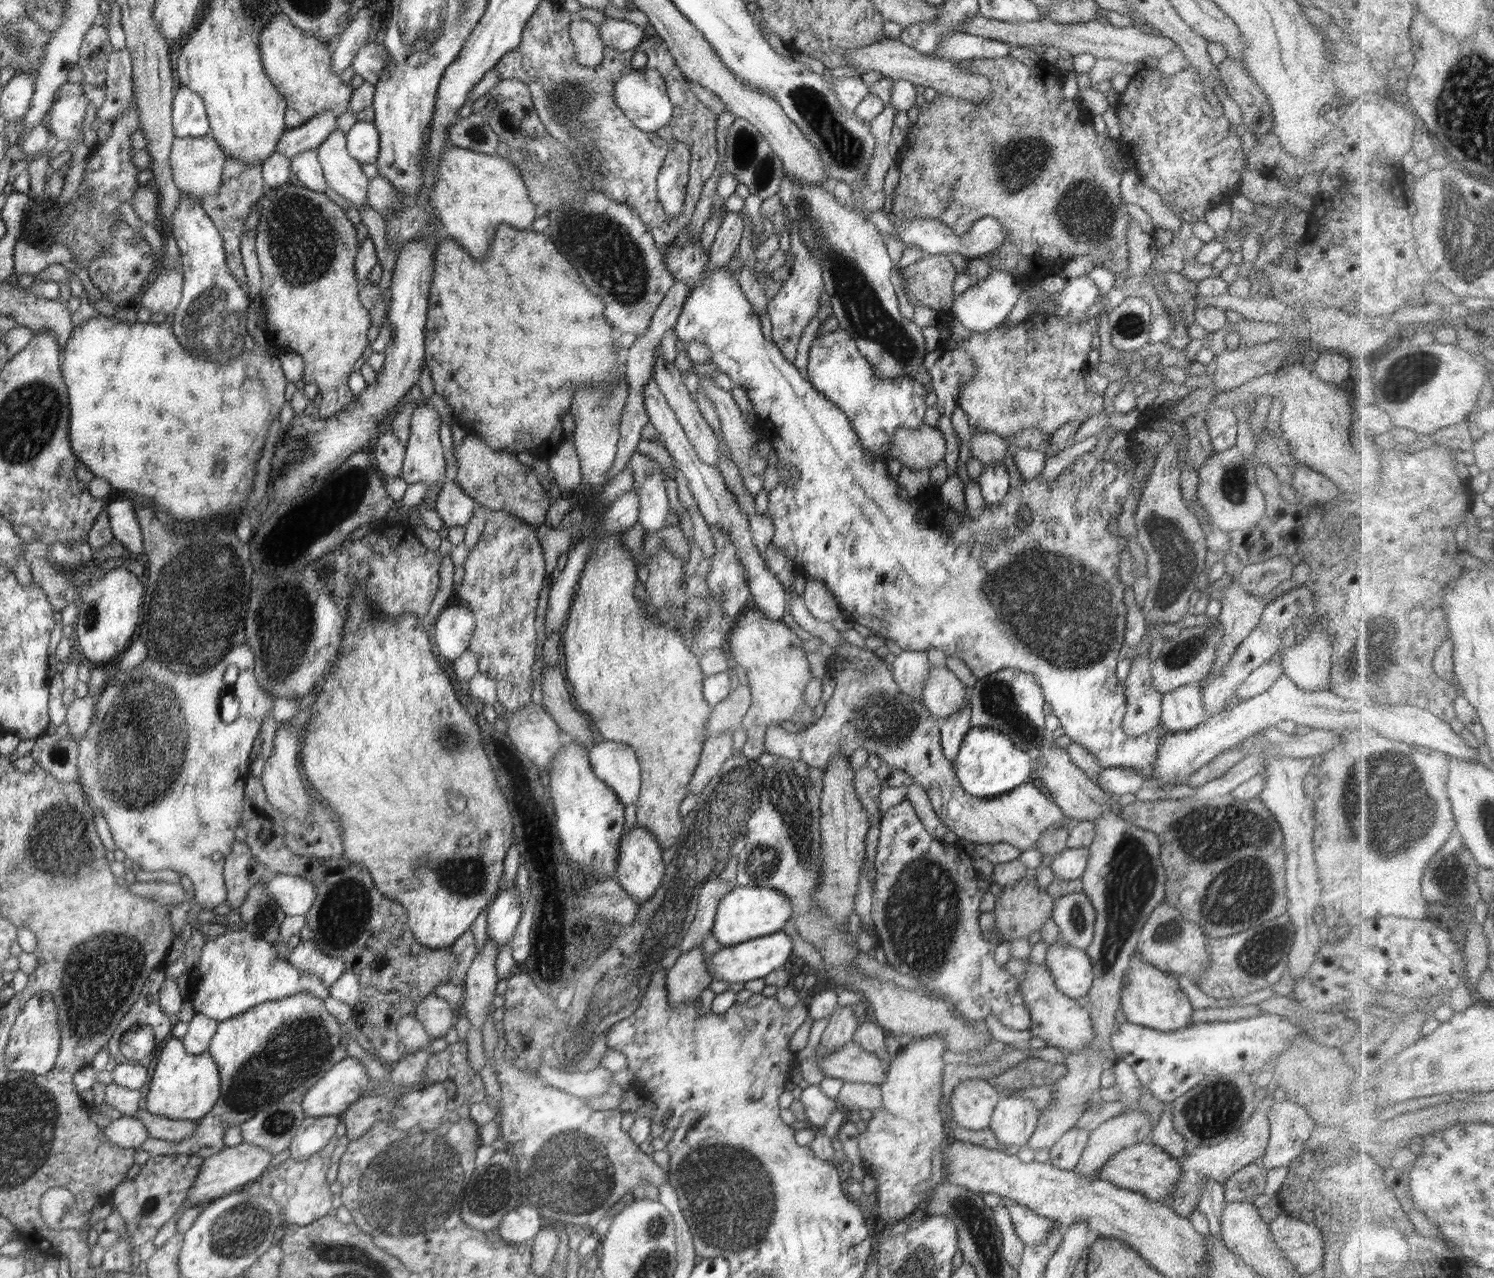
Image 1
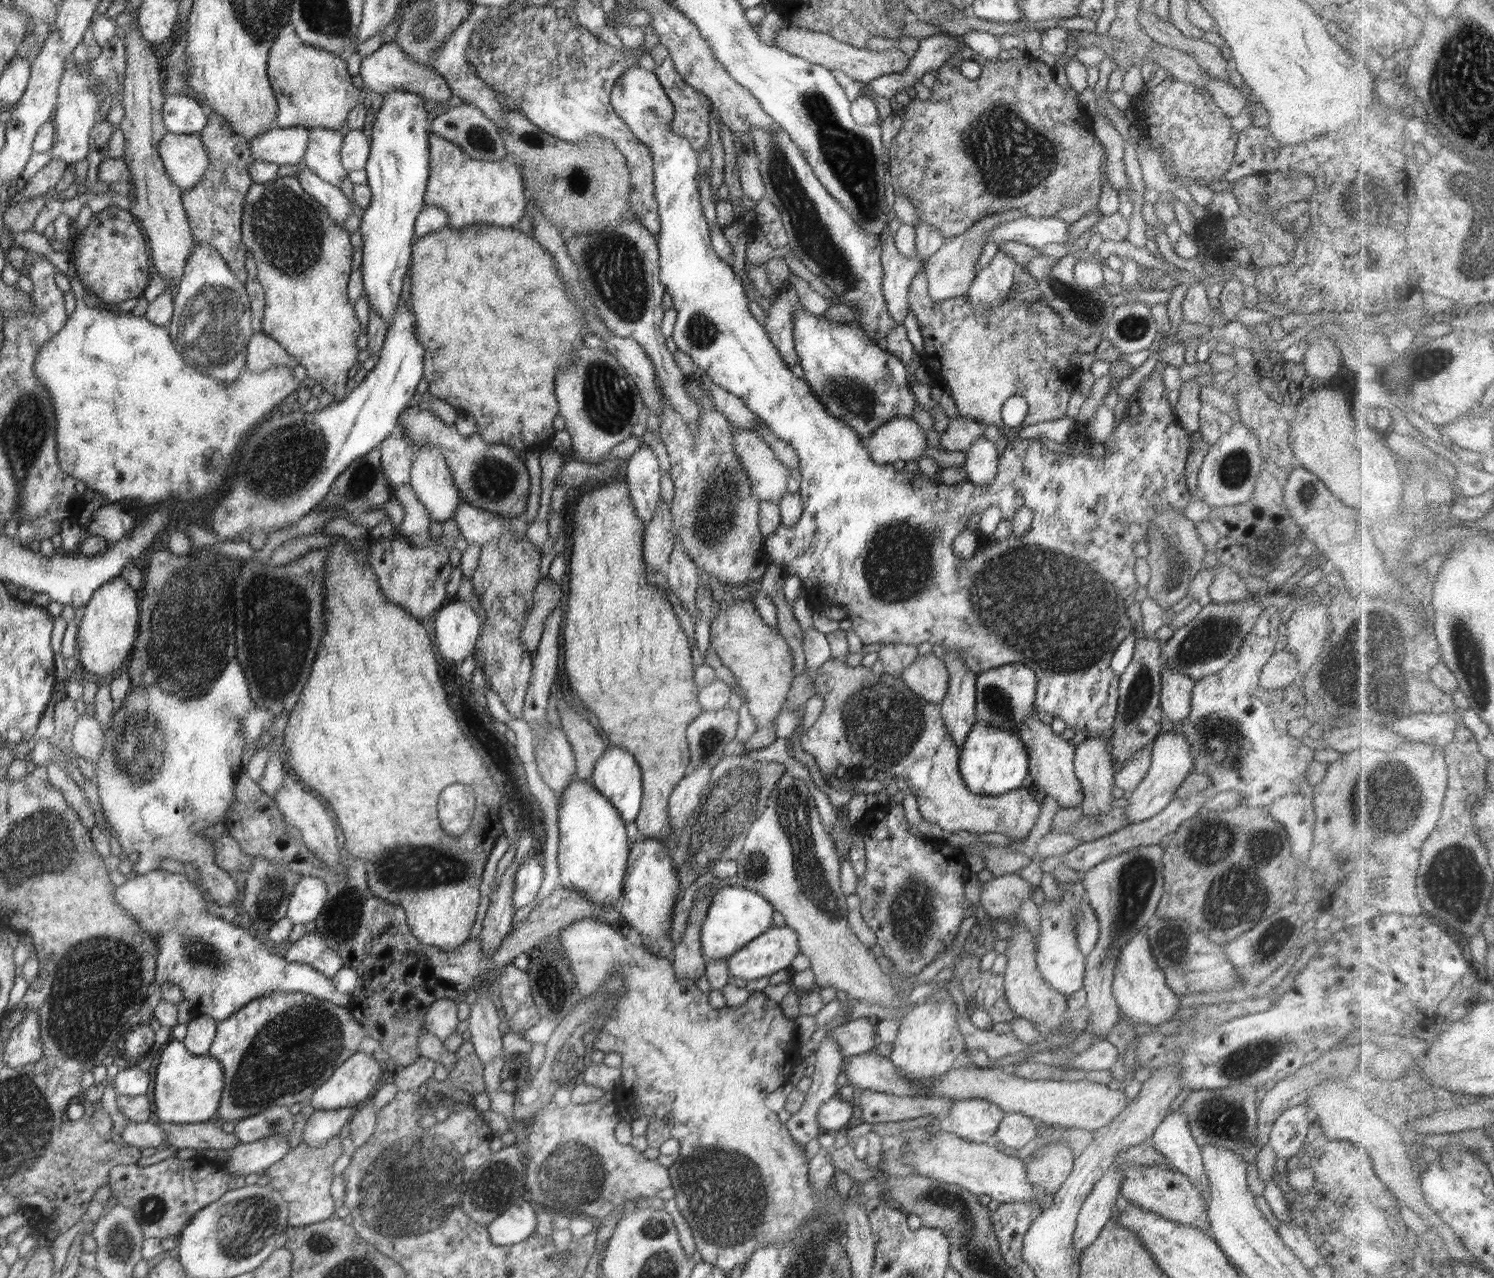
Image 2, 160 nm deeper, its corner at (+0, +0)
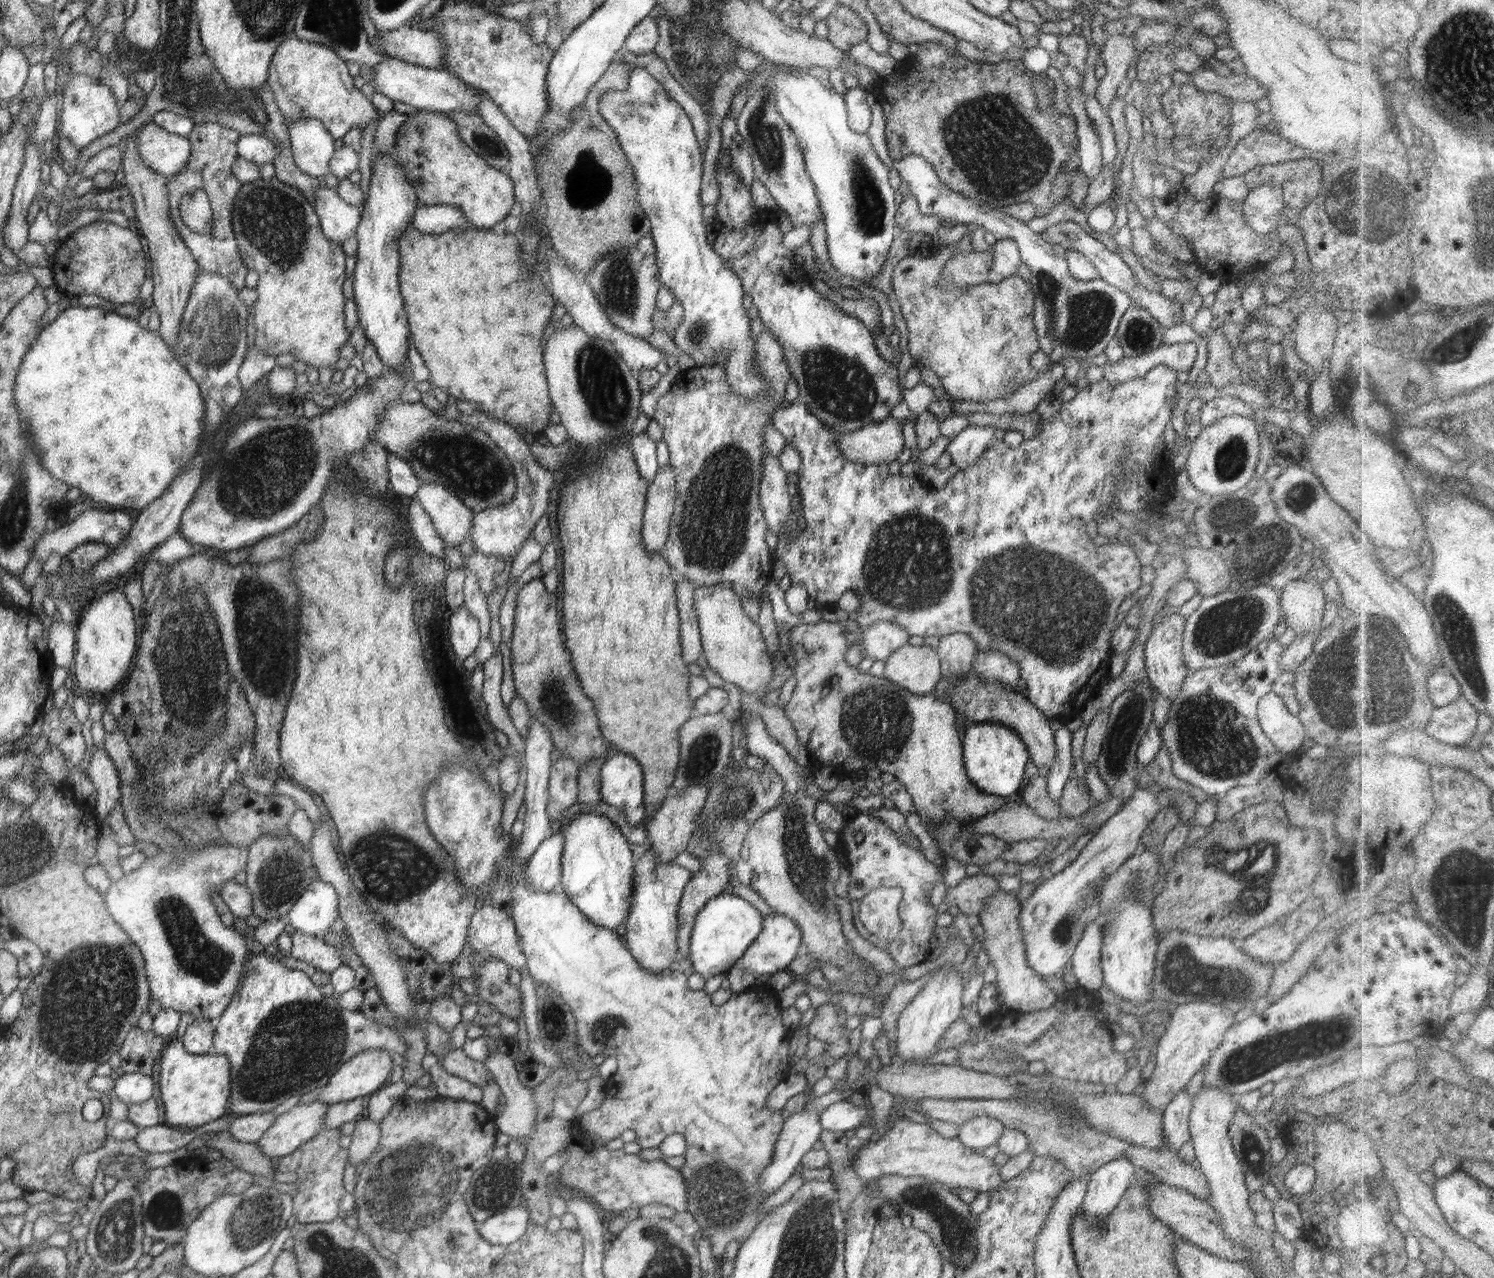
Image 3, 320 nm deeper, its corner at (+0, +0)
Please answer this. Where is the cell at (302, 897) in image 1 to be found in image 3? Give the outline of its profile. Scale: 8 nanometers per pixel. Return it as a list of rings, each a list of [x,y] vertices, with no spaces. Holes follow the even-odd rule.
[[[315,880],[305,889],[285,916],[290,926],[320,939],[332,928],[339,917],[339,896],[336,890],[323,880]]]

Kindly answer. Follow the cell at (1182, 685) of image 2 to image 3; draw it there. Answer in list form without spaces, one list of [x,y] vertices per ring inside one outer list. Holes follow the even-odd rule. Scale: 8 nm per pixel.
[[[1178,612],[1168,614],[1162,622],[1155,624],[1148,641],[1144,643],[1145,670],[1149,684],[1160,695],[1171,700],[1178,696],[1178,692],[1184,684],[1184,678],[1190,674],[1182,656],[1182,633],[1184,633],[1186,624],[1187,617],[1180,615]]]

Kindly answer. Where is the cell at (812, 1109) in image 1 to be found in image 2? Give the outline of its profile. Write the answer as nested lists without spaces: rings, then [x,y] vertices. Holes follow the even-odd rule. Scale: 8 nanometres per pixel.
[[[837,1095],[818,1108],[816,1120],[824,1132],[833,1133],[851,1129],[855,1124],[853,1103],[841,1100]]]

